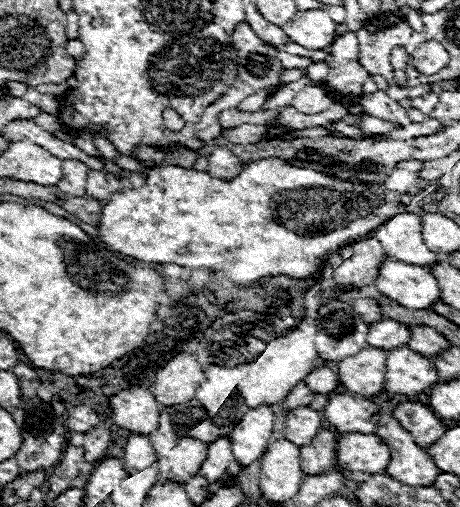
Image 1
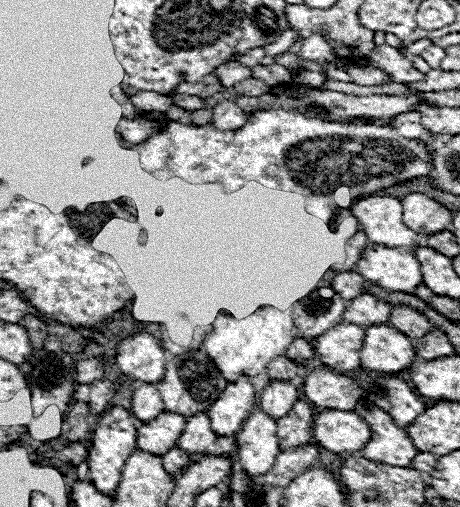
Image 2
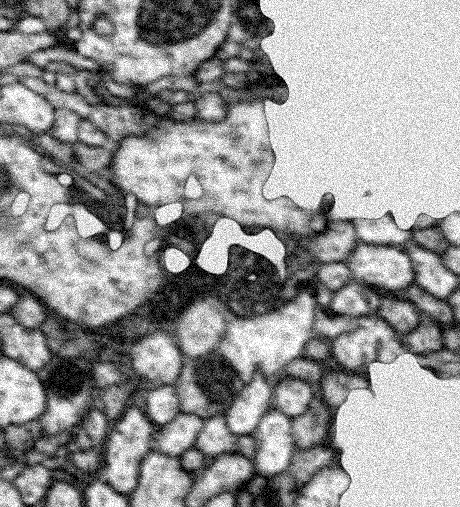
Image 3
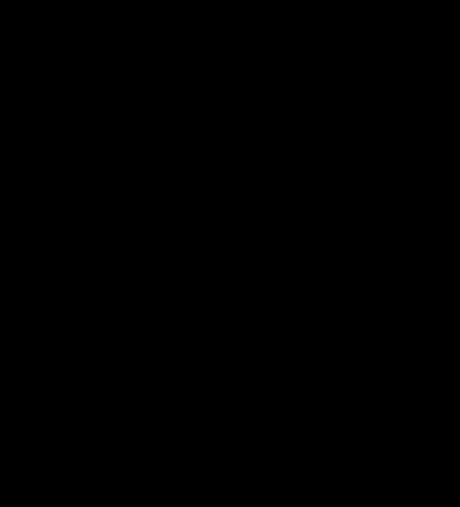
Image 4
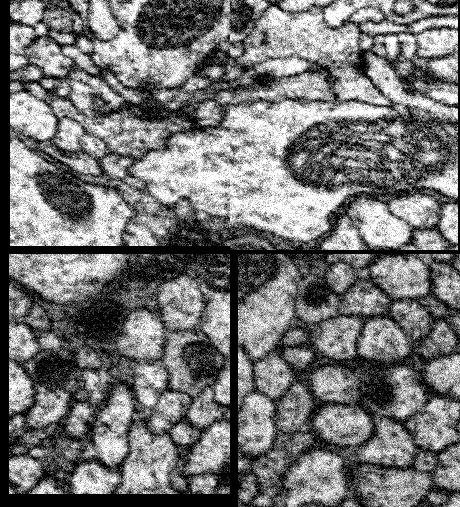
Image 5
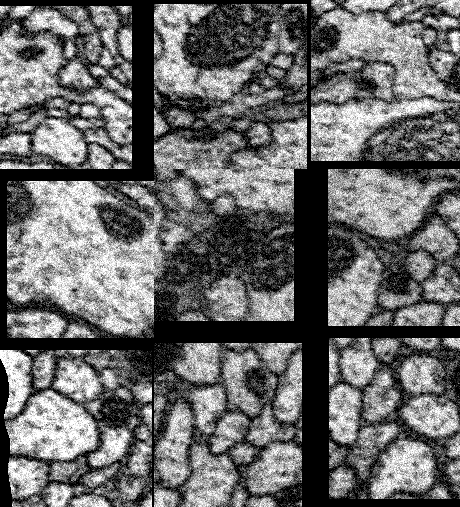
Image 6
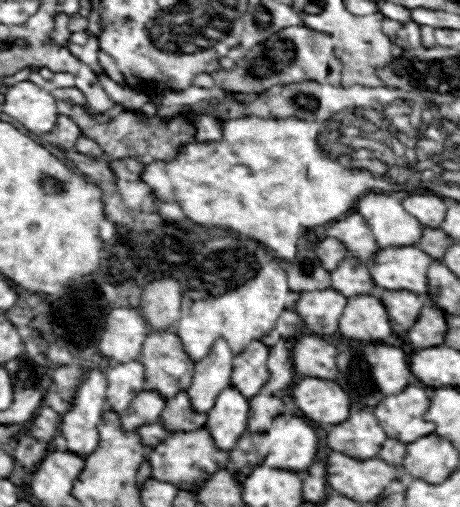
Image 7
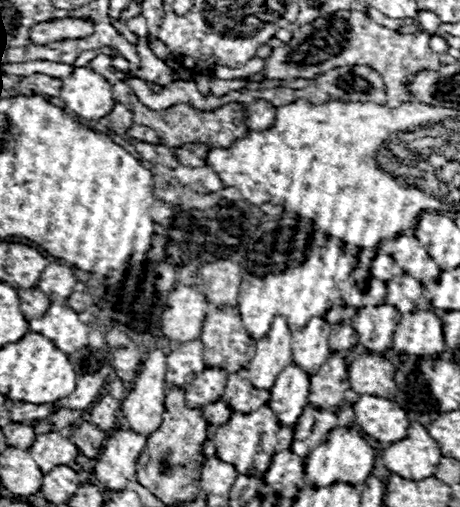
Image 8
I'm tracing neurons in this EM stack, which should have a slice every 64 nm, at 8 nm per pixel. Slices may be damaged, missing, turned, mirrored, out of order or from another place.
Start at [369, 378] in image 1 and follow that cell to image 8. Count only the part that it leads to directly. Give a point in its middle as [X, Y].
[377, 325]

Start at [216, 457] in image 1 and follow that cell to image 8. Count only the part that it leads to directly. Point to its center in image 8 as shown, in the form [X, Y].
[241, 395]

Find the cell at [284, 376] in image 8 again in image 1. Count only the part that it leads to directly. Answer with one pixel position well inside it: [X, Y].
[281, 475]

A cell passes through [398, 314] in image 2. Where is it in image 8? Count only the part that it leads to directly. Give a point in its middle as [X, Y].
[459, 327]

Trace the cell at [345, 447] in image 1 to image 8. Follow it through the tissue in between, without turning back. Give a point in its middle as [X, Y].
[387, 423]

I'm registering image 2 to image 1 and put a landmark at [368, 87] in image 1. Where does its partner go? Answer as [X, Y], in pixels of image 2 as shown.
[374, 41]

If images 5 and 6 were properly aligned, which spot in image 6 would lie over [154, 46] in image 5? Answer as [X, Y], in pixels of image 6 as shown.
[202, 67]

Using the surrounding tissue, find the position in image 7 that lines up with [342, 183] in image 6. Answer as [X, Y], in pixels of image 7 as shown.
[259, 201]

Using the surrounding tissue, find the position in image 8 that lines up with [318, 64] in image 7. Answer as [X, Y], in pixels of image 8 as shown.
[372, 46]

